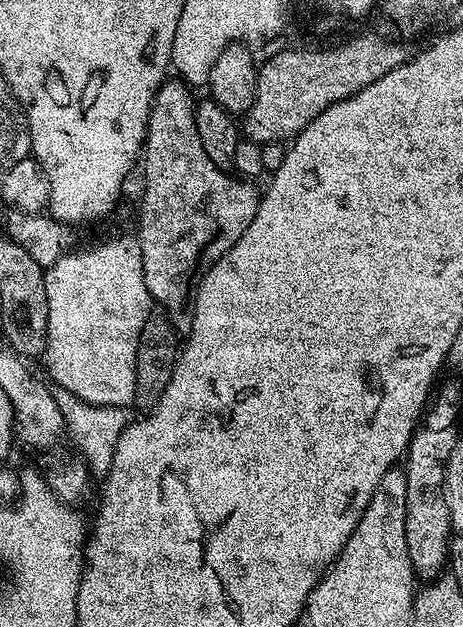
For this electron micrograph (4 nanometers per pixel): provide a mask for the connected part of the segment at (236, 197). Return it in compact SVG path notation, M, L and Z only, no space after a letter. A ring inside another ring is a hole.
M183 80L164 81L157 93L155 93L155 102L151 105L151 115L147 121L147 140L141 155L141 170L143 166L143 203L139 206L139 230L137 237L141 244L141 256L144 262L144 278L145 285L151 293L152 299L156 303L159 302L162 313L170 318L171 325L176 331L190 331L193 324L193 316L195 315L195 291L198 290L203 277L209 272L209 268L220 258L225 256L225 252L229 252L229 248L233 248L233 244L237 244L237 240L241 240L241 236L245 236L245 228L249 228L249 224L253 224L253 216L257 216L257 208L261 197L260 187L255 187L256 183L251 180L244 180L242 177L236 176L234 173L217 168L217 164L213 164L213 160L209 160L209 156L205 153L205 147L201 145L201 136L197 132L197 120L195 119L195 107L197 98L191 95L192 87Z

